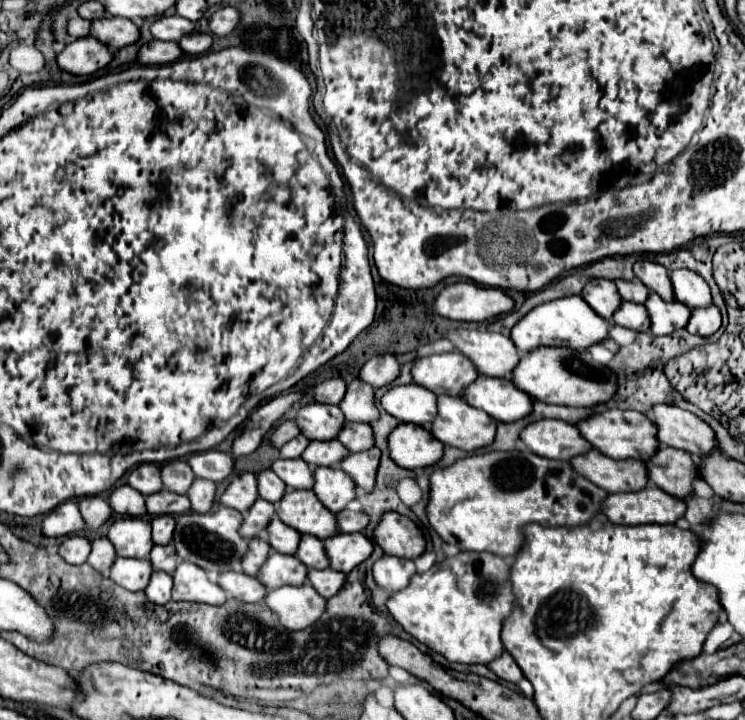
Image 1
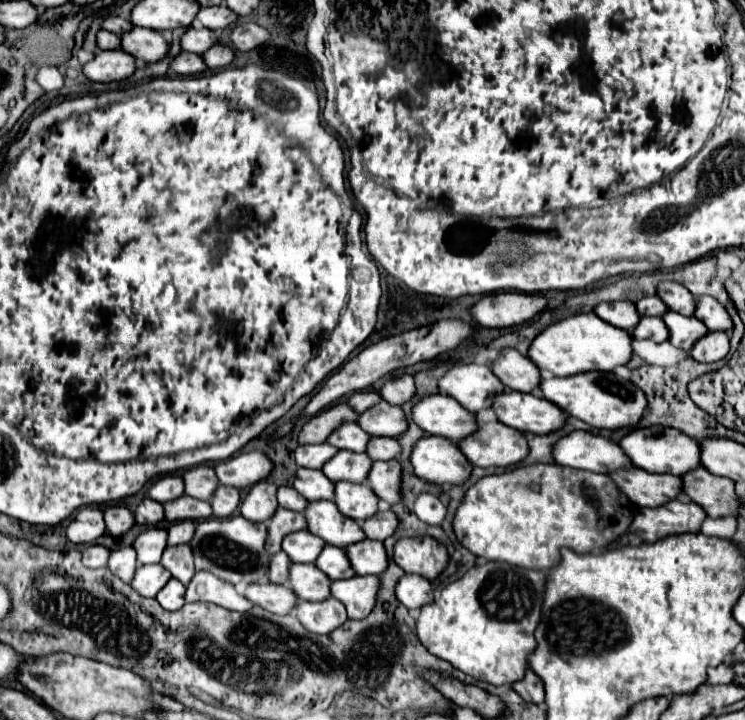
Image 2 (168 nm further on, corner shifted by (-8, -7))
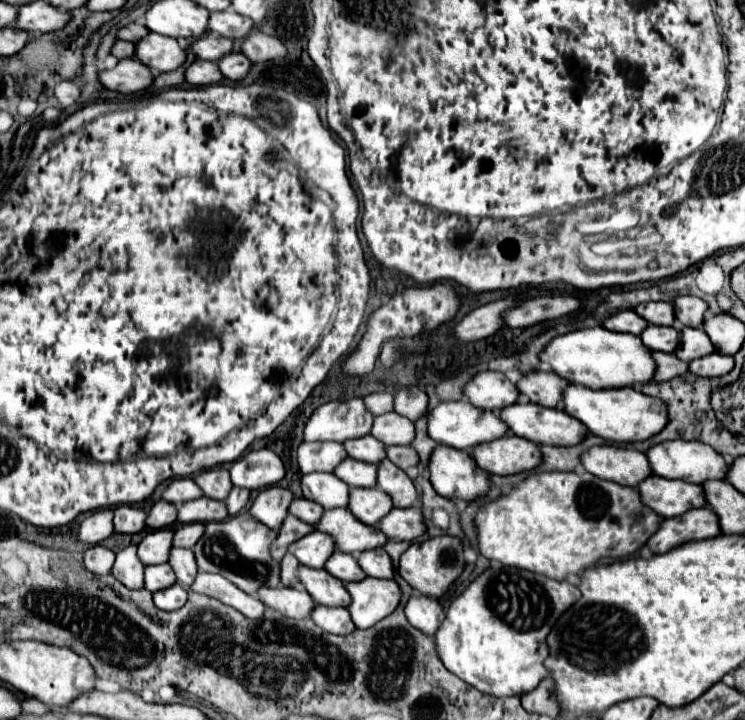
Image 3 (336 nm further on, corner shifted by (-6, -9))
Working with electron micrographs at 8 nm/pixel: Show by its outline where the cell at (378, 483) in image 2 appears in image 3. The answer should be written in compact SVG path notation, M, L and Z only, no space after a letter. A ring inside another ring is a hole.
M388 459L378 463L378 487L392 497L394 507L412 507L418 503L414 481Z

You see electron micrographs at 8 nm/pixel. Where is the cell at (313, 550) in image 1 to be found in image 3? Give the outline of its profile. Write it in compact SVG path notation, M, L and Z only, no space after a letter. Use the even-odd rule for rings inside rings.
M334 551L330 555L330 559L326 561L324 569L330 575L334 575L336 579L340 579L340 581L362 581L366 577L362 573L356 557L348 555L348 553L340 553L340 551Z

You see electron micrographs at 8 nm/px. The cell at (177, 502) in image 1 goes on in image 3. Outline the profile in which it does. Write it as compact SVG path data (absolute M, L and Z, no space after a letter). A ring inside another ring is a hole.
M198 497L178 505L178 521L180 523L208 523L208 521L222 521L226 519L226 507L222 501L214 501L208 497Z

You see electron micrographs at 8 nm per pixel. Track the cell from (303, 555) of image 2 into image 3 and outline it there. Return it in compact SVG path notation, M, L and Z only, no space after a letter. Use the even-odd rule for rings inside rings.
M312 531L310 535L294 541L288 547L288 553L292 553L302 565L306 567L314 567L314 569L322 569L326 559L336 551L334 547L334 539L326 533L318 533Z

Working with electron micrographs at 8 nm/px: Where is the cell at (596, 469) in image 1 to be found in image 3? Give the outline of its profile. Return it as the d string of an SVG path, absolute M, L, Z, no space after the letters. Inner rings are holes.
M650 475L636 489L642 503L656 511L660 517L678 517L688 509L706 505L702 487L680 479L664 479L658 475Z

